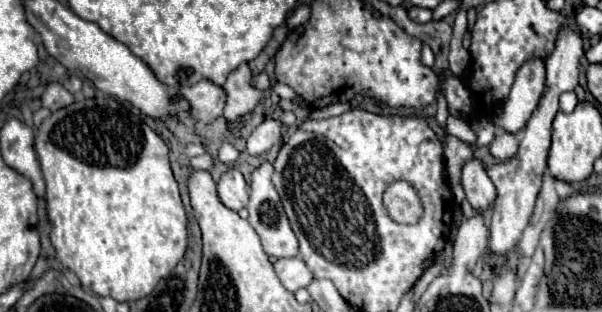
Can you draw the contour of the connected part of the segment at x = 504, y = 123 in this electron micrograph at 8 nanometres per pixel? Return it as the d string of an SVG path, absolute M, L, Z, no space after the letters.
M534 56L528 62L524 62L516 72L516 80L512 84L508 100L504 102L504 106L500 106L494 118L496 126L512 134L520 132L526 126L528 118L532 116L534 108L538 106L544 82L546 82L544 58Z

